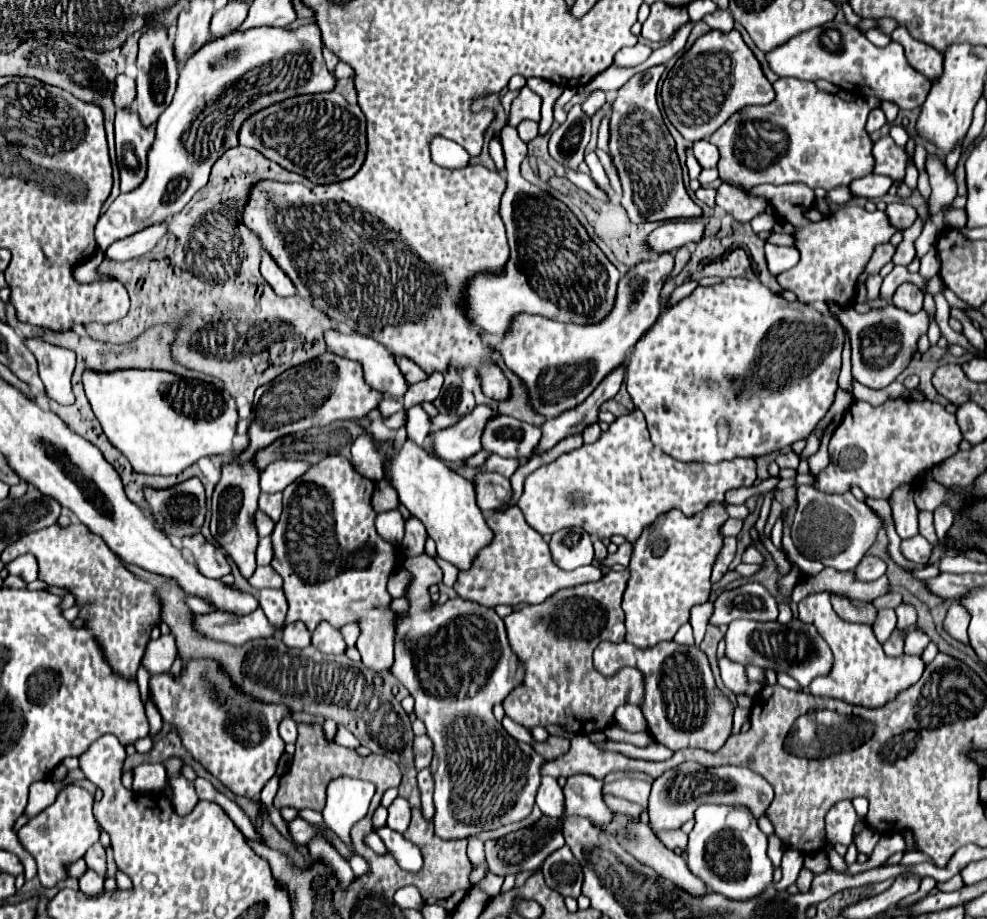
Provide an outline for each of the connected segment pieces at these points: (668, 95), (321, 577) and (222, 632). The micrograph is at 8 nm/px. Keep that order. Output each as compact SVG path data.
M710 30L700 36L694 46L678 58L662 86L664 112L676 130L690 142L712 136L712 132L734 112L752 104L770 104L772 100L774 88L738 30Z
M332 454L318 462L312 472L304 476L304 480L298 480L284 490L284 512L272 532L272 568L282 576L283 590L290 608L284 624L298 620L304 622L312 632L322 620L328 620L336 628L348 622L358 622L360 638L356 648L362 656L362 662L372 670L388 670L388 664L392 664L392 620L396 620L396 614L388 610L392 598L386 590L386 582L392 570L398 566L398 548L376 536L376 512L370 504L372 492L374 482L360 476L344 456Z
M261 608L246 616L220 610L206 616L196 614L196 628L200 628L204 636L212 636L212 640L224 640L236 646L254 638L268 638L276 634L276 628L270 626Z

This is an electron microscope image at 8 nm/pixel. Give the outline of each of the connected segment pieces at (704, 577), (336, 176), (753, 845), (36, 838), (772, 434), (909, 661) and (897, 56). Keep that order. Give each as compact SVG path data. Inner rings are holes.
M712 502L708 508L698 512L696 516L686 516L680 510L670 510L660 514L650 526L646 526L640 534L640 538L632 544L632 560L628 566L630 580L624 592L622 610L626 614L626 642L638 646L638 648L650 648L652 644L658 644L662 640L672 640L674 634L682 624L690 618L690 608L696 604L704 604L710 598L712 582L712 566L722 550L722 524L728 520L726 504L724 502Z
M338 92L328 94L304 94L294 96L282 102L276 102L268 108L252 114L238 132L238 142L246 148L254 148L264 154L268 160L280 164L286 170L306 176L312 184L334 184L356 176L366 160L366 118L358 104L348 104Z
M704 804L696 810L696 826L690 832L686 864L708 884L710 892L720 892L732 900L748 900L772 882L774 866L766 856L766 846L768 838L748 808Z
M68 786L58 794L52 806L48 806L38 816L30 818L30 822L18 830L18 836L24 848L34 856L38 864L38 878L44 888L52 888L60 880L68 878L64 864L76 862L78 858L84 856L88 846L100 840L100 830L92 814L92 804L94 804L94 798L84 788Z
M724 278L718 284L712 286L698 286L690 296L682 298L680 302L672 304L670 308L662 310L658 320L652 324L652 328L642 336L640 342L636 342L636 348L630 354L630 360L626 364L626 384L628 394L632 396L634 406L646 416L648 430L652 436L652 442L660 446L668 456L680 460L680 462L722 462L722 460L734 460L734 458L760 458L772 452L778 452L782 448L792 446L796 440L806 440L810 432L816 428L816 424L826 416L830 410L836 390L838 390L838 374L842 366L842 348L844 348L844 326L810 306L788 302L784 296L772 292L764 284L756 280L746 278Z
M830 592L814 594L798 604L800 620L806 620L808 624L816 624L818 632L824 636L824 640L830 644L834 654L834 668L828 676L814 680L810 684L810 694L814 696L828 696L838 698L848 704L864 706L864 708L880 708L888 702L892 702L902 690L916 684L922 676L924 664L918 656L898 656L890 658L884 654L882 644L876 640L872 626L864 624L848 624L844 622L830 604Z
M828 22L820 28L800 32L800 36L792 36L788 44L768 52L766 60L772 72L780 78L828 80L854 96L880 96L904 110L922 106L930 90L930 80L908 64L904 48L898 42L890 42L886 48L876 48L848 22Z

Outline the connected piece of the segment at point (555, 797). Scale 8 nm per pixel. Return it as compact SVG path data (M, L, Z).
M544 776L540 782L540 788L536 792L536 804L542 810L544 816L560 818L560 806L564 806L564 794L558 786L556 778Z

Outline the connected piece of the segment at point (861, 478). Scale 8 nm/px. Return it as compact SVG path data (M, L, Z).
M890 400L882 406L870 406L868 402L854 402L846 414L842 424L830 438L830 466L818 476L818 490L822 492L848 492L850 486L858 486L868 498L884 498L888 500L890 494L902 486L914 486L920 480L920 474L928 468L942 464L946 458L958 452L962 442L962 432L958 428L956 416L950 414L942 404L930 400Z

